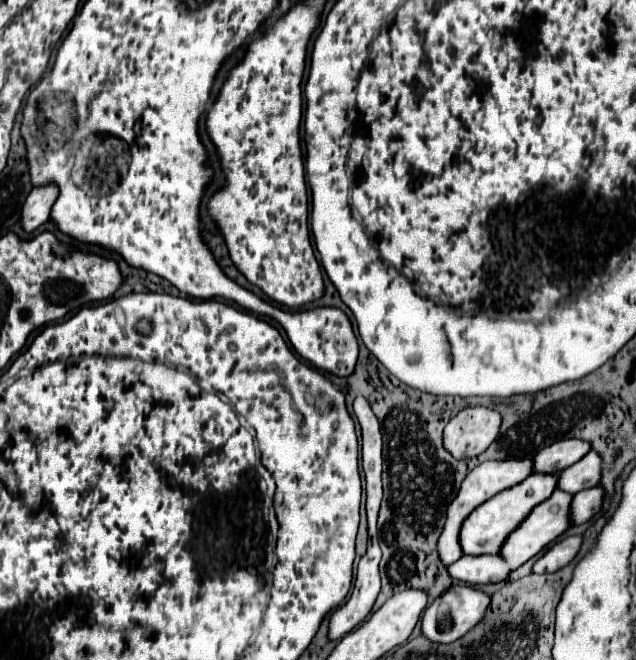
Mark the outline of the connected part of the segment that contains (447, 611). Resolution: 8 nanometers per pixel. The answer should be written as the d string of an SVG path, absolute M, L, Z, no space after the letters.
M457 584L457 588L449 588L445 594L435 598L423 612L421 616L421 632L431 640L431 642L441 642L449 644L461 638L465 632L469 632L481 618L485 608L489 606L489 596L485 592L473 590L465 584Z

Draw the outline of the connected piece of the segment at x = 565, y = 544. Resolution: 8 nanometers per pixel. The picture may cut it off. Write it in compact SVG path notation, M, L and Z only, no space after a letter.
M569 536L569 538L555 542L541 558L535 560L533 572L547 574L547 572L555 572L555 570L567 566L579 552L579 546L581 546L581 536Z

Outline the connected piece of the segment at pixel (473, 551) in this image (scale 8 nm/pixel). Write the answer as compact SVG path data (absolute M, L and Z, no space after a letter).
M531 474L529 478L525 478L525 482L519 482L517 486L513 486L509 490L503 490L503 492L495 494L493 498L489 498L487 502L483 502L481 506L477 506L461 526L459 542L461 542L463 554L465 556L497 554L503 540L509 536L509 532L515 530L521 524L521 520L539 502L543 502L551 496L551 492L555 490L555 484L557 484L557 474Z

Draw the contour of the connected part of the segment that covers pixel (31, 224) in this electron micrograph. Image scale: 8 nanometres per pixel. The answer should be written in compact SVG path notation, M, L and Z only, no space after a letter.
M45 184L45 186L35 186L31 194L27 196L23 210L21 210L21 224L27 232L33 232L39 228L45 220L49 220L53 202L57 200L59 186L57 184Z

